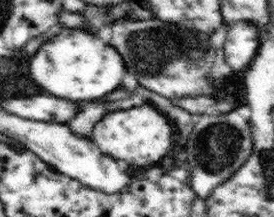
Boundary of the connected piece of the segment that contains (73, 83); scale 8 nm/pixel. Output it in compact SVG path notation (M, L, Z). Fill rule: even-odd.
M66 27L59 28L59 33L51 40L43 42L37 54L32 55L29 68L33 80L50 94L75 101L97 100L117 90L125 74L125 62L115 47L102 42L96 34Z

